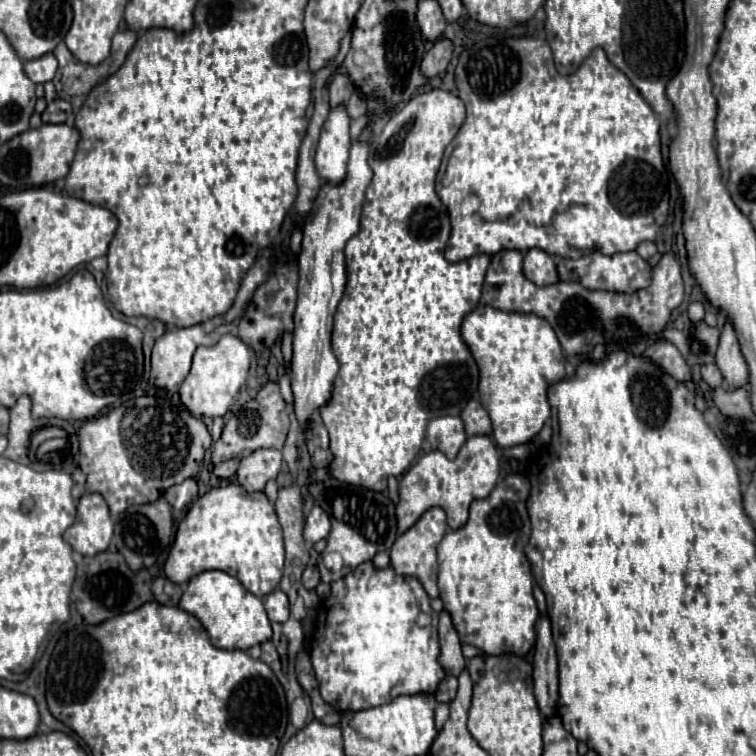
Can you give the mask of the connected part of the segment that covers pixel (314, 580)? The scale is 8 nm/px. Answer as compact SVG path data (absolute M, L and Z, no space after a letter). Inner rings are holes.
M308 565L308 567L304 569L304 575L302 575L302 583L304 583L304 587L312 589L312 587L318 585L318 581L320 581L318 567L316 567L316 565Z

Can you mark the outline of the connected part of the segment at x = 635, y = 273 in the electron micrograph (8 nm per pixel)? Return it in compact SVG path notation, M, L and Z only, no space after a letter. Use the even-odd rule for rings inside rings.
M594 251L576 261L558 259L558 273L562 281L578 281L586 289L602 289L602 291L618 291L618 293L636 293L638 289L648 287L652 279L652 267L636 251L614 253L612 257L600 251Z

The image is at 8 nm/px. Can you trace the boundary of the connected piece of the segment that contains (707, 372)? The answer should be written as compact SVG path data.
M706 363L702 365L702 379L710 385L710 387L720 387L724 383L720 369L716 367L716 363Z

